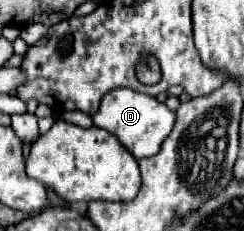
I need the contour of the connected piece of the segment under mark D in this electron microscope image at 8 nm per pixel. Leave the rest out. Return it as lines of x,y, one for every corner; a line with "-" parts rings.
113,88
101,98
101,106
93,116
93,124
119,138
119,142
135,156
147,158
159,152
163,140
171,132
175,114
157,98
133,92
131,88

